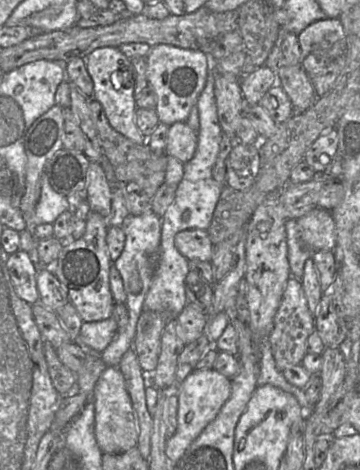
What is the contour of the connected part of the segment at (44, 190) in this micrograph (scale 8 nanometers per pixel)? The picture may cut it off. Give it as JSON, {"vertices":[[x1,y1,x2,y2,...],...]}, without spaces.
{"vertices":[[43,175,40,198,32,216,33,225,53,224,53,222,63,212,67,211,69,207,70,205,67,197,57,193,51,187,47,177]]}

